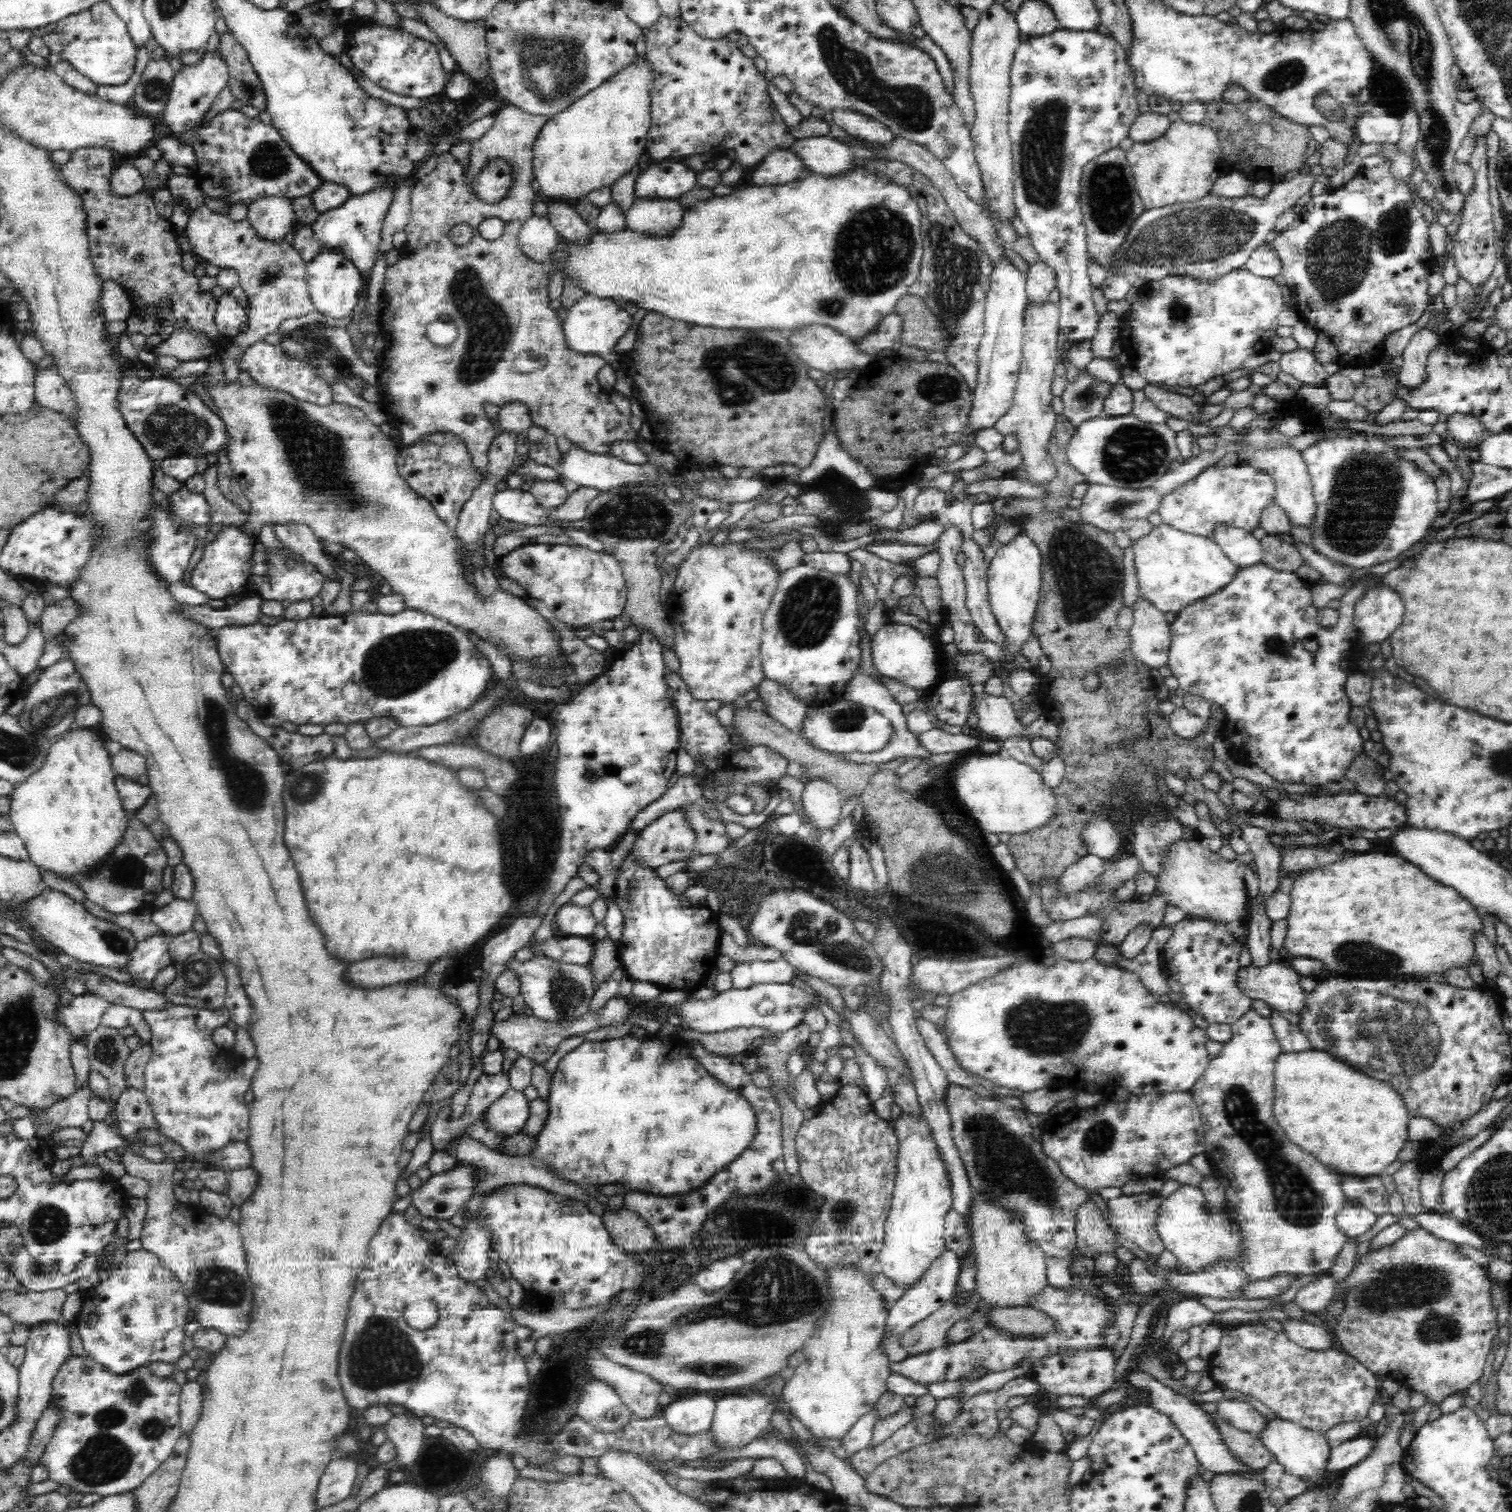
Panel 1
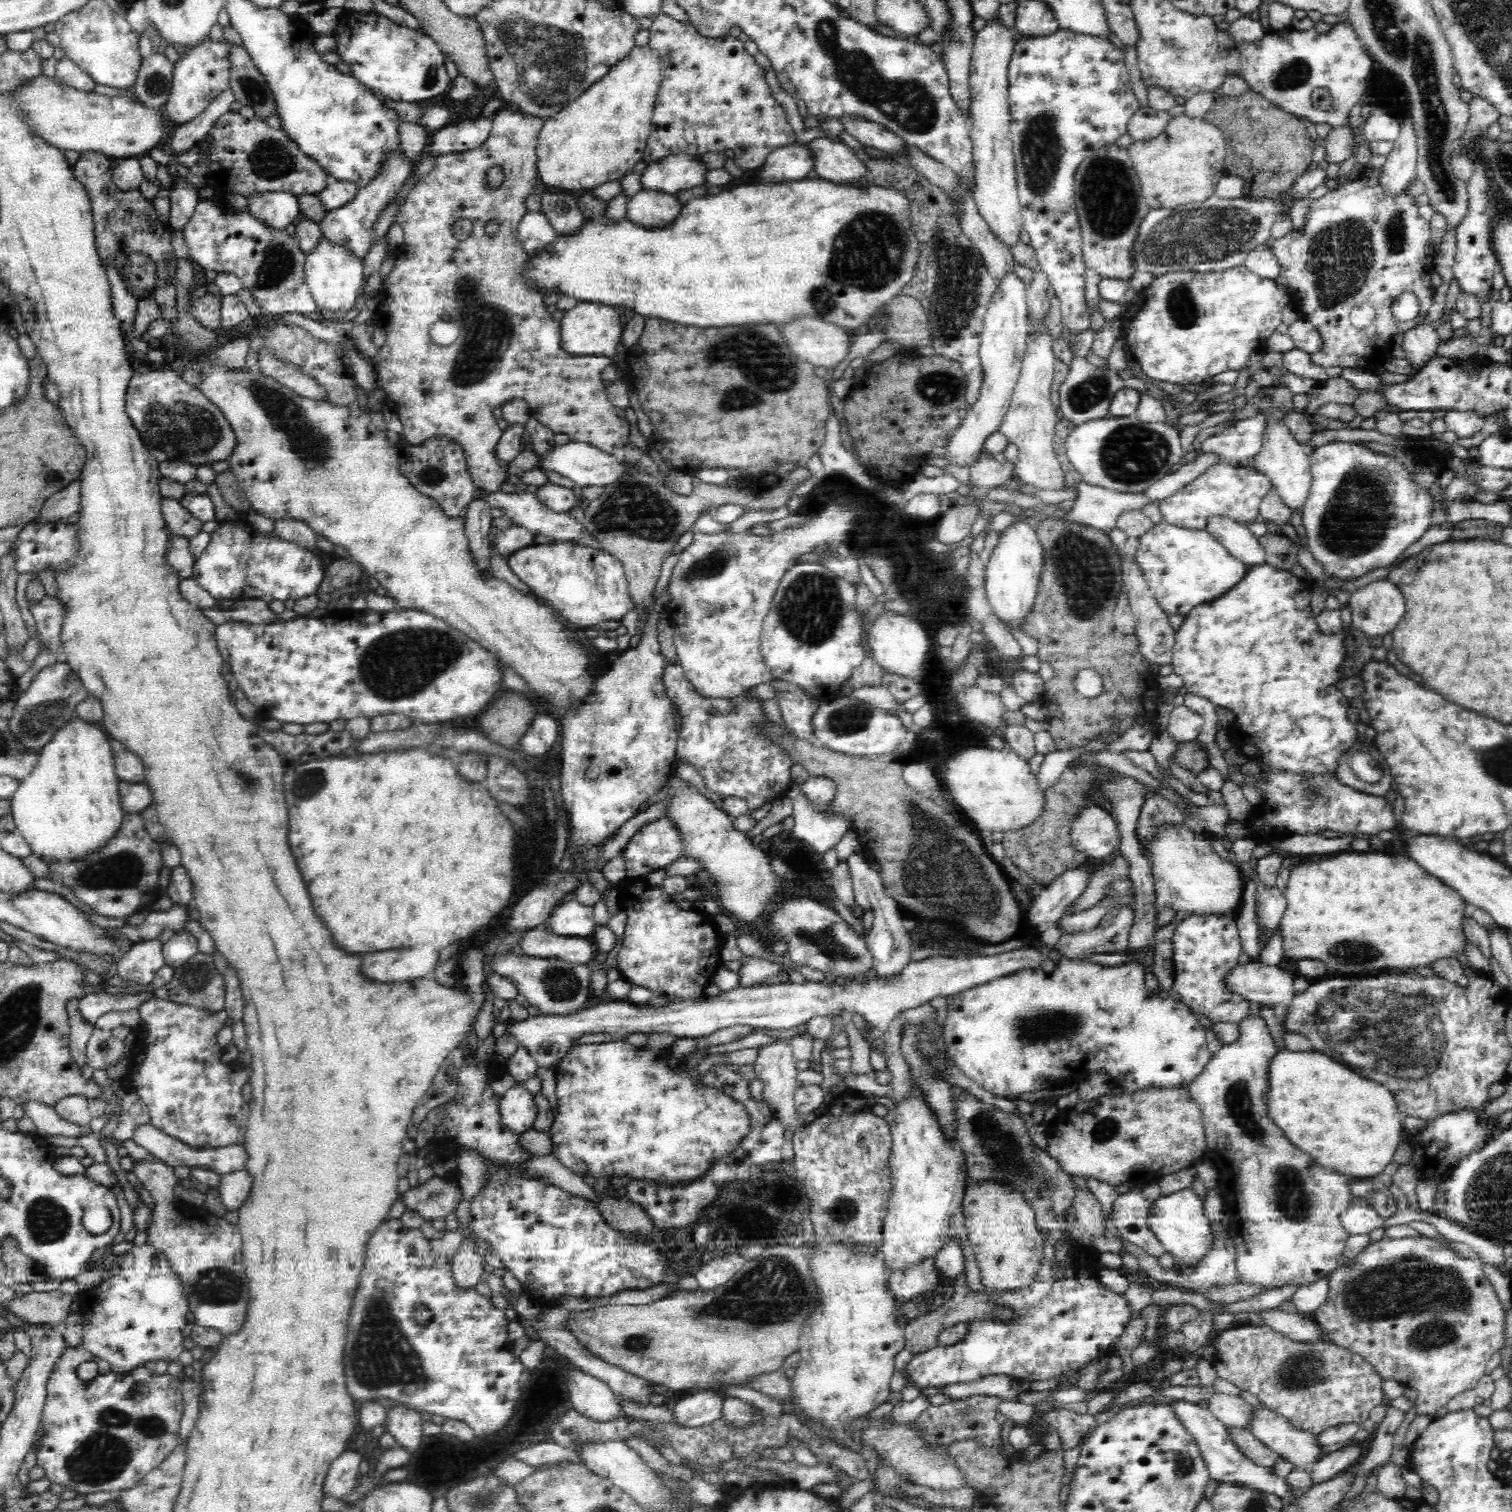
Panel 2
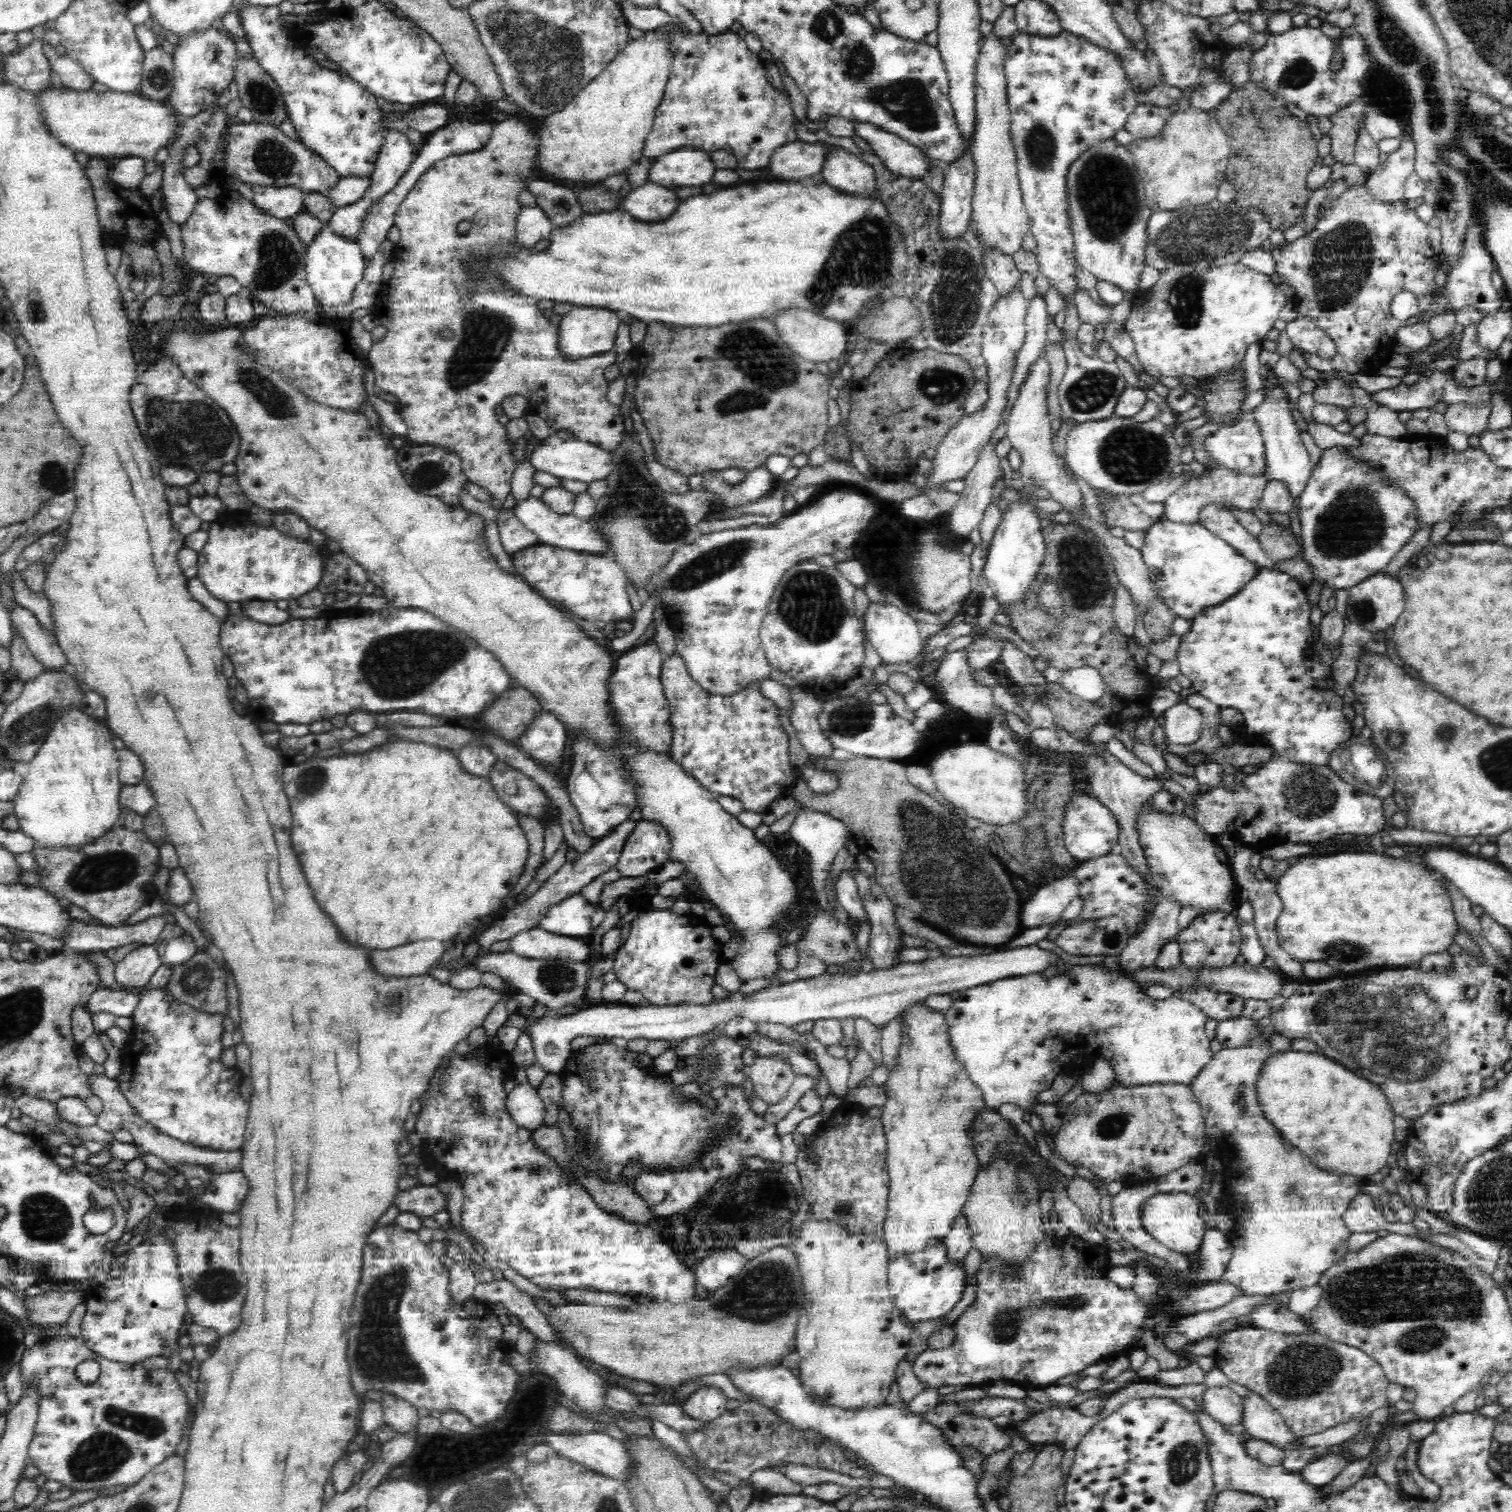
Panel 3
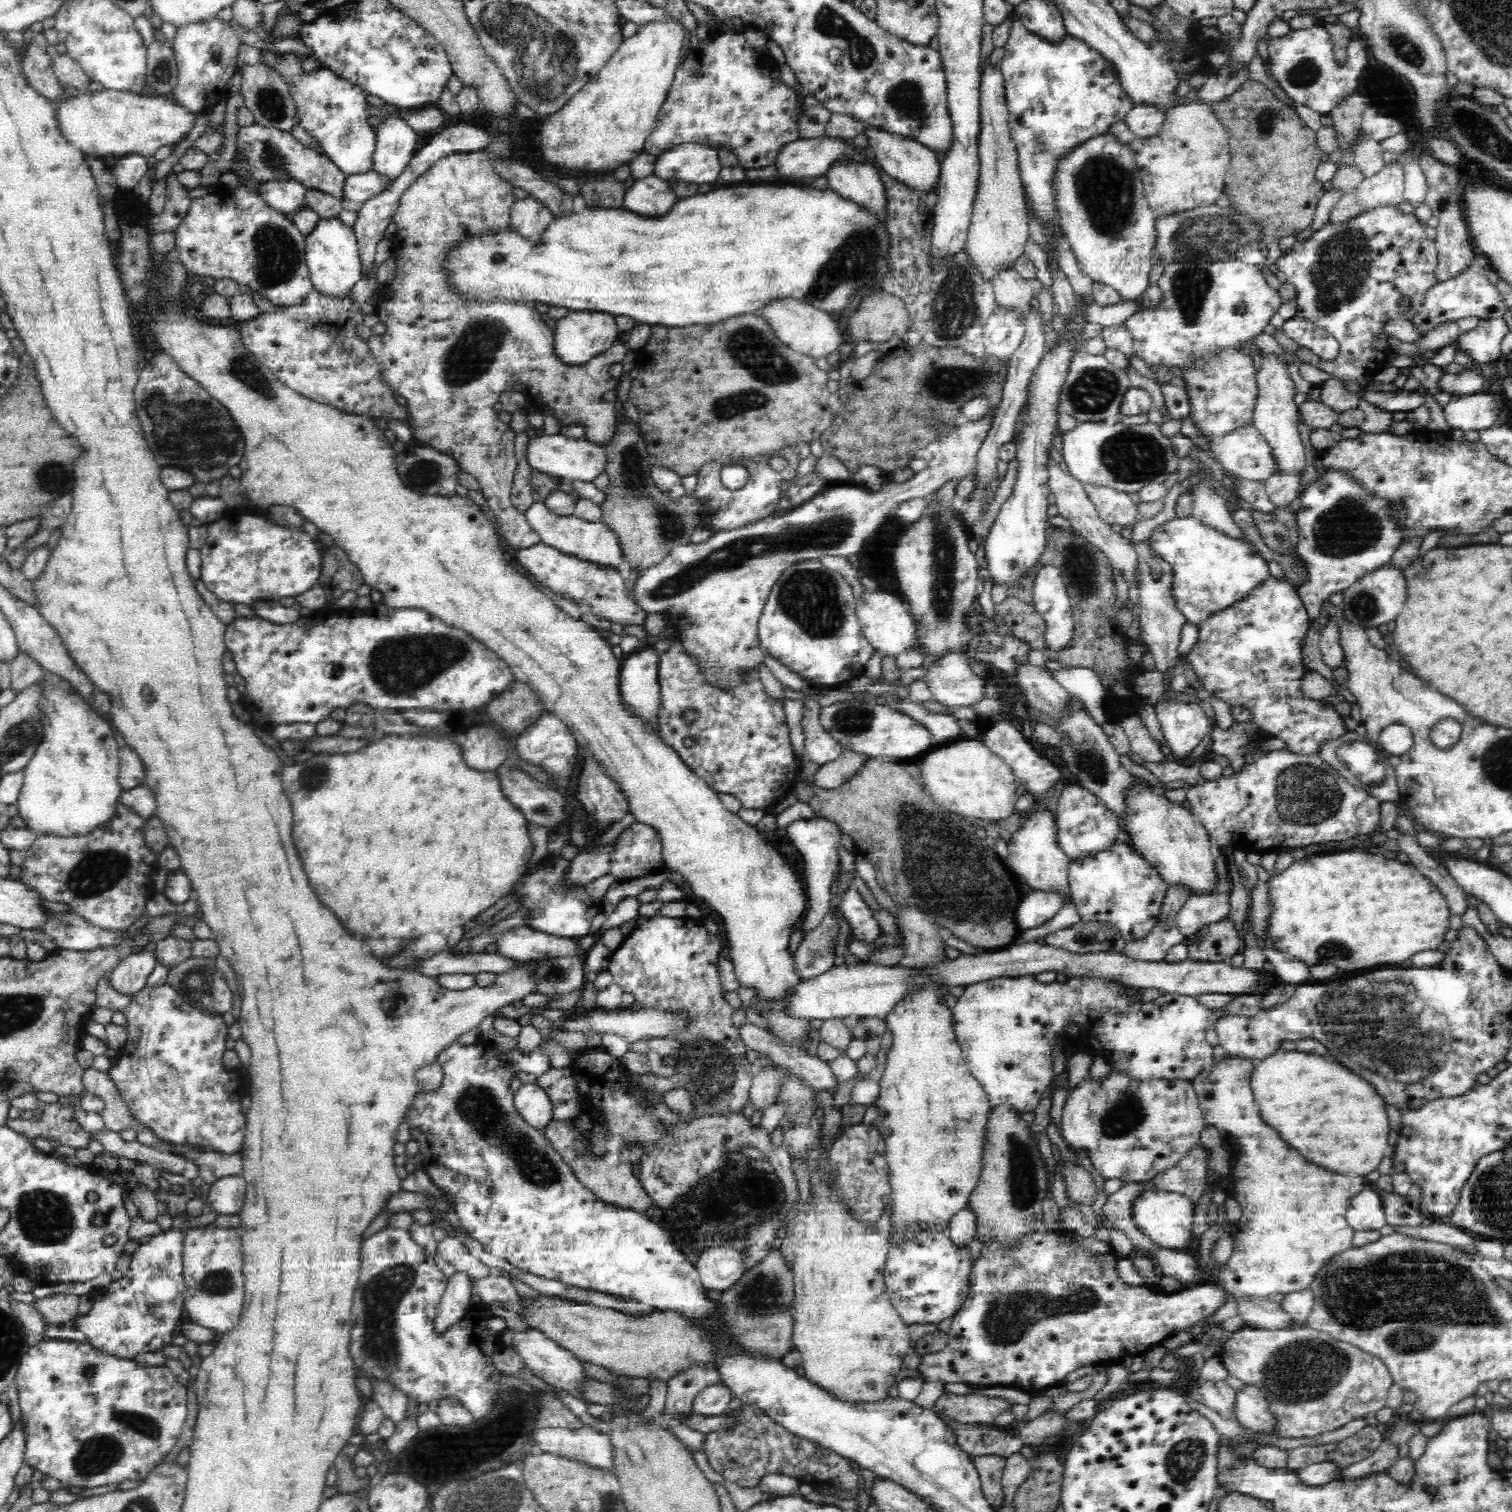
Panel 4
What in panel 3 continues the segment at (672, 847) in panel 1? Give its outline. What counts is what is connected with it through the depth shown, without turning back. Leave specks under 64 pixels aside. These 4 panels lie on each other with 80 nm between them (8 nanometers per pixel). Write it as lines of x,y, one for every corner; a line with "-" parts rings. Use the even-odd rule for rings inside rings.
640,821
626,839
618,859
622,877
638,878
660,869
670,854
670,837
656,821

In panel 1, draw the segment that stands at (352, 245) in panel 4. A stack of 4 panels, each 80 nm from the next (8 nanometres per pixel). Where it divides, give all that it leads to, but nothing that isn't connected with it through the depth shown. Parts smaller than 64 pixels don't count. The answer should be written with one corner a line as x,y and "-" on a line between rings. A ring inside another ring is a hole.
321,248
321,253
307,262
307,287
308,294
314,305
314,310
328,318
342,319
352,316
362,289
362,275
341,252

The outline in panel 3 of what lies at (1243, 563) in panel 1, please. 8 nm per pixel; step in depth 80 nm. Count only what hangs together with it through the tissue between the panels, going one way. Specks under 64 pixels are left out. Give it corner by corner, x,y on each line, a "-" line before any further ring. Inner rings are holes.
1218,505
1205,506
1199,514
1200,523
1222,541
1229,543
1250,562
1257,563
1260,568
1275,568
1274,561
1262,550
1256,537
1243,528
1228,509

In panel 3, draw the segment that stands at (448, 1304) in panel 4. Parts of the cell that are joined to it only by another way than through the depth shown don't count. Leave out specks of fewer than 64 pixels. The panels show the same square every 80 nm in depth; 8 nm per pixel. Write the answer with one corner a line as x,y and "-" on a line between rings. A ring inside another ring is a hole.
470,1257
460,1258
449,1268
449,1293
453,1304
460,1306
464,1300
472,1298
474,1289
479,1283
475,1275
476,1265

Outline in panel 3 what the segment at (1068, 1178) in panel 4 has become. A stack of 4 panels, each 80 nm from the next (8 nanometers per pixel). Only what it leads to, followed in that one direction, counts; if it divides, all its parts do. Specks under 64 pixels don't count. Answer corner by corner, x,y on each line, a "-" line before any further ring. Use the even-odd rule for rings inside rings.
1082,1177
1069,1180
1067,1195
1074,1205
1082,1211
1082,1221
1086,1223
1091,1231
1100,1219
1100,1195
1094,1186

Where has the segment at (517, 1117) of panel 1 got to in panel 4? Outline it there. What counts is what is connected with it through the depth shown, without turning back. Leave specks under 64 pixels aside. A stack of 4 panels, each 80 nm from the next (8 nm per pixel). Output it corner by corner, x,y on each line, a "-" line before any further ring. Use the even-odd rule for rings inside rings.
537,1083
522,1084
514,1092
514,1107
520,1113
520,1117
536,1130
549,1124
552,1118
552,1103
544,1089

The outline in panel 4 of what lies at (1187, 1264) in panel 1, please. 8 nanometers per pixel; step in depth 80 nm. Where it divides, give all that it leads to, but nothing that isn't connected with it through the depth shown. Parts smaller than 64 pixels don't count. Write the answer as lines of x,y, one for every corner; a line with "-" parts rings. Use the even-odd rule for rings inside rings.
1156,1186
1150,1187
1133,1202
1132,1216
1134,1224
1162,1248
1186,1251
1194,1244
1193,1202
1180,1193
1161,1191

